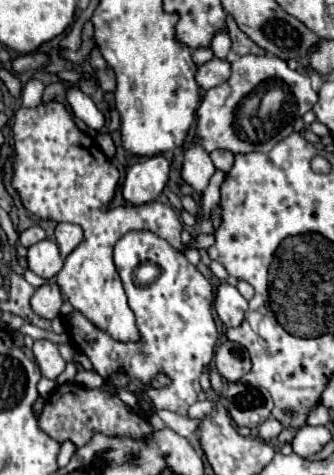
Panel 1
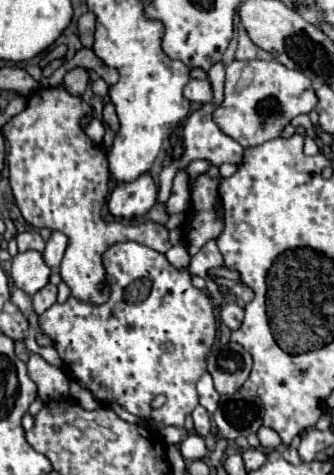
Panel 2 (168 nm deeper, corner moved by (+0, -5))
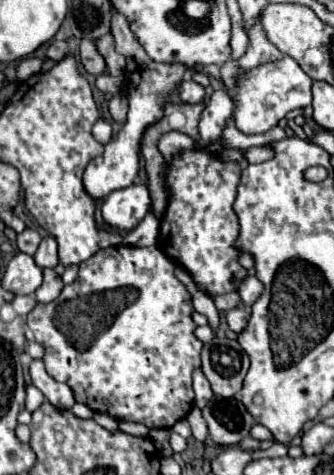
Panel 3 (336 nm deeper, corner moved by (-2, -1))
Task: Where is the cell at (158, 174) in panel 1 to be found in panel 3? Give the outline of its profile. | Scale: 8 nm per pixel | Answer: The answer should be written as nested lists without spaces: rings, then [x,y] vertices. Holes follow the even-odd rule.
[[[131,185],[113,191],[101,205],[101,215],[107,225],[119,231],[131,231],[149,211],[151,199],[145,185]]]

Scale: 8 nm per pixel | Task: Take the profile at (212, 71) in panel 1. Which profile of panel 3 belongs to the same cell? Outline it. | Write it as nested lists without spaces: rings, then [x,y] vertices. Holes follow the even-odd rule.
[[[183,79],[177,91],[179,91],[179,99],[183,103],[201,103],[205,97],[205,89],[199,83],[195,83],[193,79]]]

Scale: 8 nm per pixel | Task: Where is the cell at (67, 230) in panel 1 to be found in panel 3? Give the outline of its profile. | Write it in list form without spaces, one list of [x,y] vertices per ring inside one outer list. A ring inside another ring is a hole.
[[[45,237],[39,245],[39,249],[35,251],[33,259],[41,269],[55,267],[59,263],[59,259],[57,259],[57,241],[53,237]]]

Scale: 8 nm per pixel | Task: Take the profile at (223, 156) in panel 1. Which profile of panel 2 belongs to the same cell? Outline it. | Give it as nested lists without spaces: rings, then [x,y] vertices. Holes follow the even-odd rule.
[[[217,61],[213,63],[213,67],[209,69],[209,81],[213,85],[213,101],[203,105],[201,109],[193,111],[187,119],[187,125],[183,127],[183,153],[179,157],[175,157],[167,167],[163,167],[161,175],[159,175],[159,201],[167,201],[169,199],[169,193],[171,193],[171,183],[173,183],[173,177],[177,175],[177,171],[185,169],[191,161],[195,159],[205,159],[209,161],[211,165],[223,165],[223,163],[239,163],[241,161],[241,155],[243,155],[243,147],[233,141],[231,137],[227,137],[217,125],[215,121],[211,119],[211,113],[213,109],[223,101],[223,81],[225,81],[225,65],[223,61]]]

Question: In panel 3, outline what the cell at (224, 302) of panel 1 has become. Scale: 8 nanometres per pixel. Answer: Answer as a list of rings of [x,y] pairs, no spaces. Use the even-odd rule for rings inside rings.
[[[237,307],[237,309],[227,311],[227,315],[225,315],[225,317],[227,317],[227,323],[229,323],[231,331],[241,333],[241,331],[245,329],[247,321],[249,321],[249,311],[247,311],[247,309],[243,309],[243,307]]]

